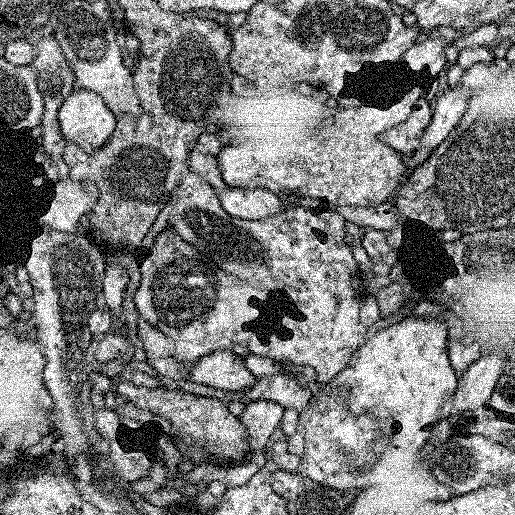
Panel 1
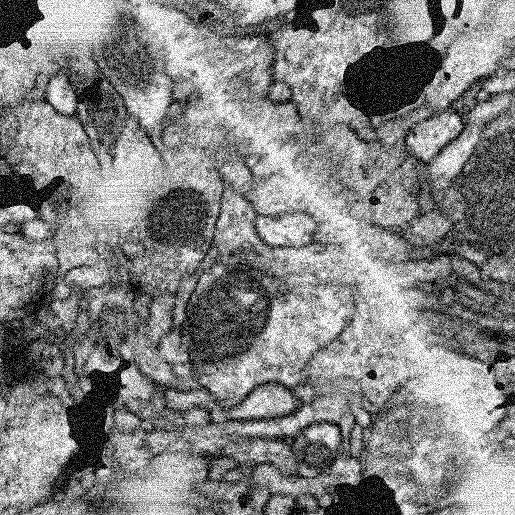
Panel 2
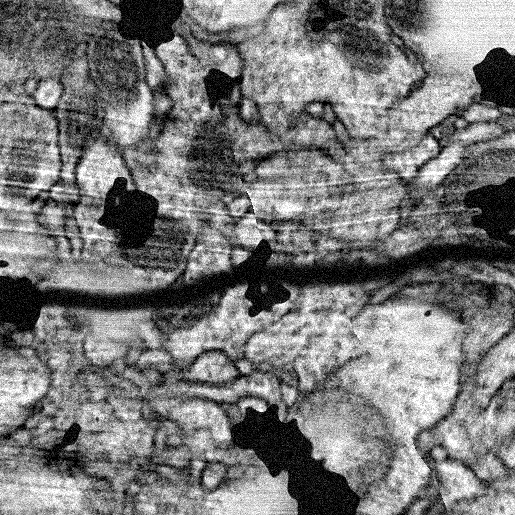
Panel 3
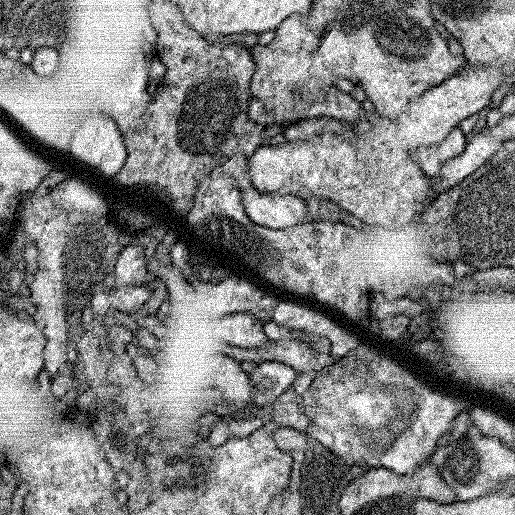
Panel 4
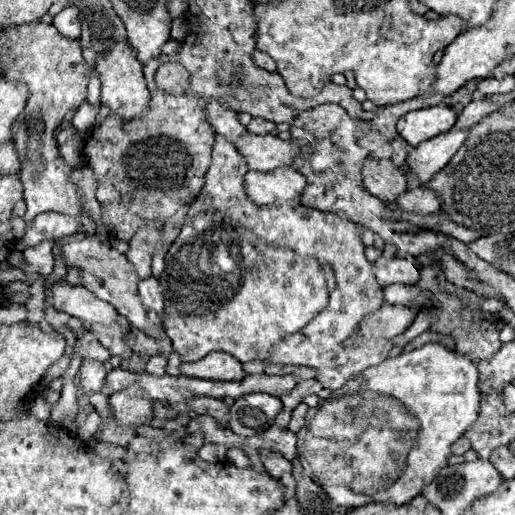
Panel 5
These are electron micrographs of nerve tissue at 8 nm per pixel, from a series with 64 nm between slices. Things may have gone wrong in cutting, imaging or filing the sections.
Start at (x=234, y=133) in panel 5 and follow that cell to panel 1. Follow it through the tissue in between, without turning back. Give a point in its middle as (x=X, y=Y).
(x=208, y=168)

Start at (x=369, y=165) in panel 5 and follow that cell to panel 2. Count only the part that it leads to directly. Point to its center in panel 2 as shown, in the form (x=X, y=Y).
(x=391, y=205)

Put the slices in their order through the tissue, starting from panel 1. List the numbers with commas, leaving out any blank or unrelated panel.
1, 4, 3, 2, 5

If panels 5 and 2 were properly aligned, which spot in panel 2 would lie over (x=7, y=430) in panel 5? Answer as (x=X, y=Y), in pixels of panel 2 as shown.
(x=46, y=511)

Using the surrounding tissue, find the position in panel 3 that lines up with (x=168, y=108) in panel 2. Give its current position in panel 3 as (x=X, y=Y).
(x=144, y=123)

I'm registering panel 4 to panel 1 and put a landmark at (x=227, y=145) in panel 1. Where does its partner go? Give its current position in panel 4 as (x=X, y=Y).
(x=263, y=146)

